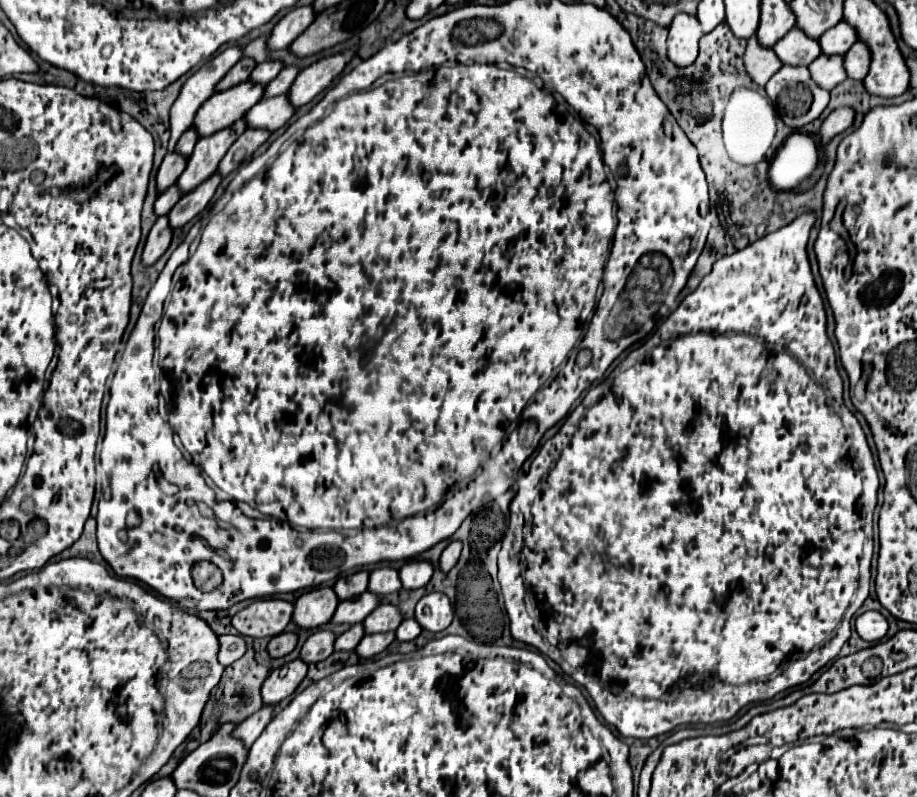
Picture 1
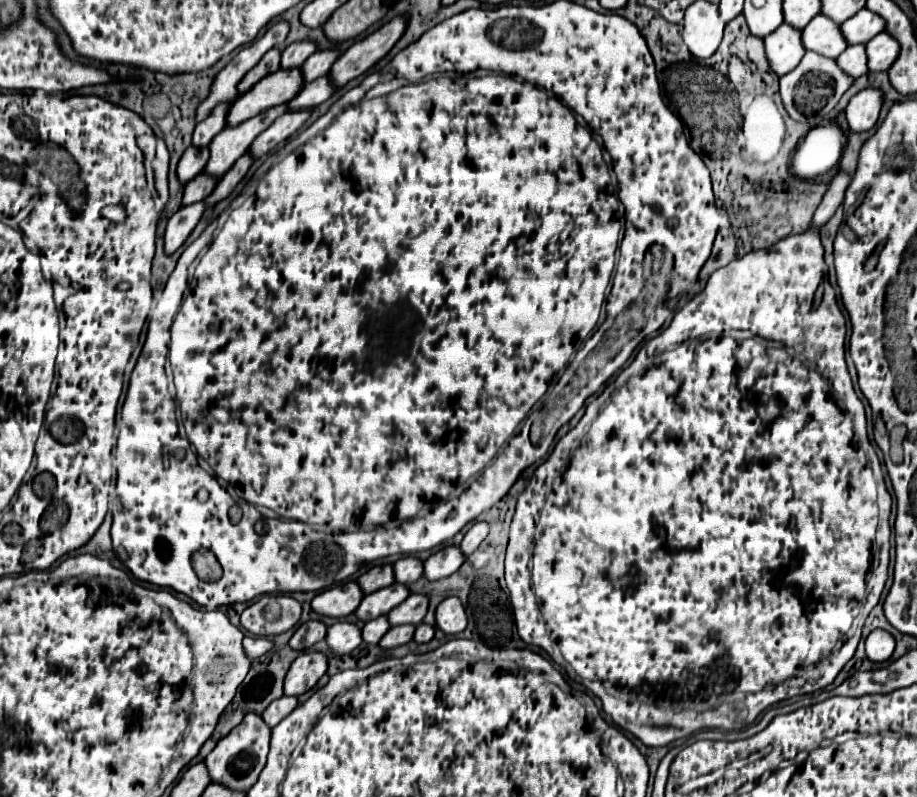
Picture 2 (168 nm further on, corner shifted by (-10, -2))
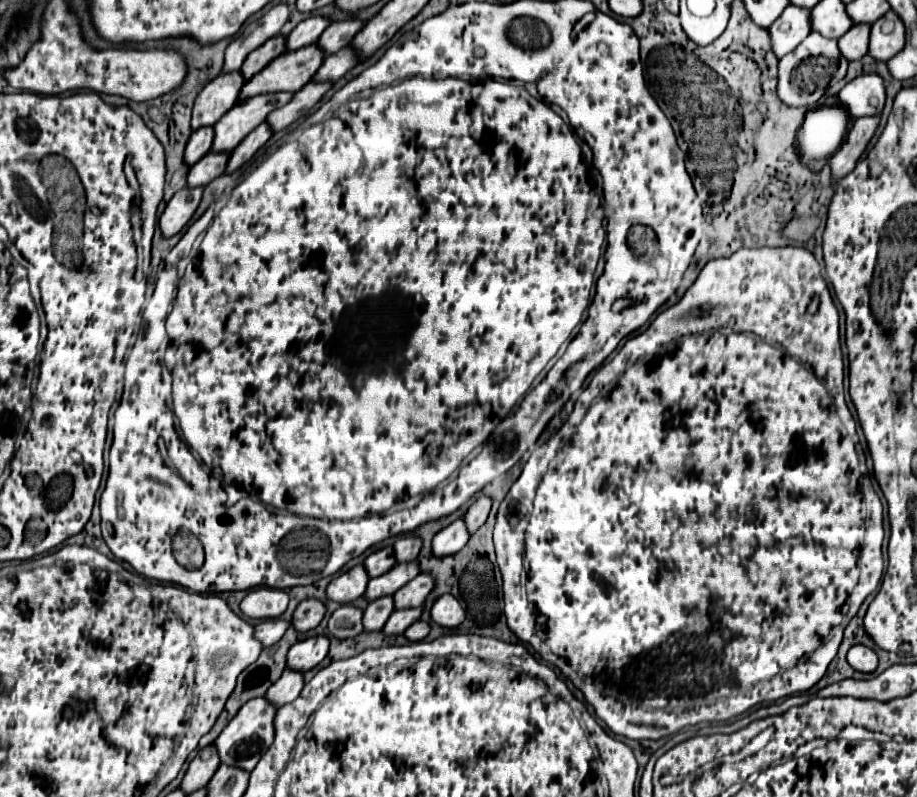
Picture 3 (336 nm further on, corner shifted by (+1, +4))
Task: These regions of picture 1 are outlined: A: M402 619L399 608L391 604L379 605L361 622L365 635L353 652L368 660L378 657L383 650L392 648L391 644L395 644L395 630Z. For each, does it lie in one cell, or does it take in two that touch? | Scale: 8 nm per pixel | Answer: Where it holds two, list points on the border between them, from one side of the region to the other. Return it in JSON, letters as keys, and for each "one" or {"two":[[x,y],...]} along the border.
{"A":{"two":[[394,632],[376,632],[365,635]]}}

